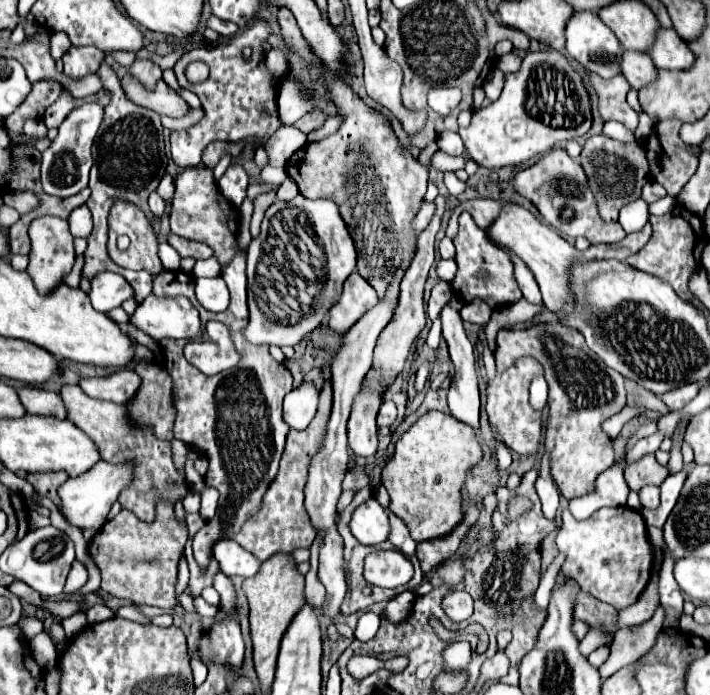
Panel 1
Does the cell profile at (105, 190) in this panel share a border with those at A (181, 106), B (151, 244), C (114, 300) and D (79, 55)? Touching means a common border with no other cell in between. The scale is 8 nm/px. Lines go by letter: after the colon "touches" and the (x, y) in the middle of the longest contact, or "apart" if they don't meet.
A: touches (134, 102)
B: touches (108, 235)
C: touches (119, 274)
D: touches (99, 66)

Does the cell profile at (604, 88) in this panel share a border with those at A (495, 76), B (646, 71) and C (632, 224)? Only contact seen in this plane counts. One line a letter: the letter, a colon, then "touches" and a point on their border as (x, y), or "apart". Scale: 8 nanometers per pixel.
A: apart
B: touches (627, 81)
C: apart

